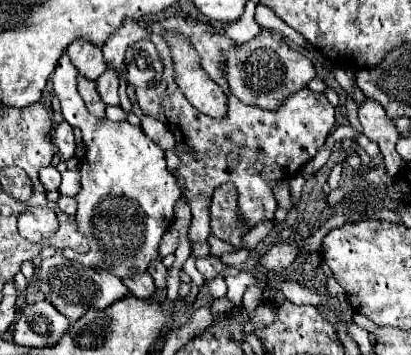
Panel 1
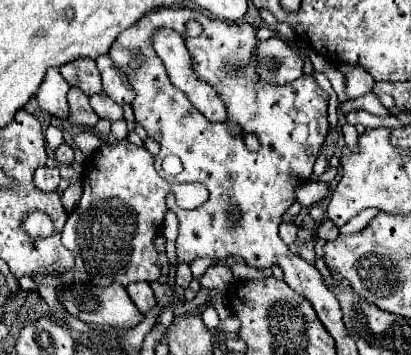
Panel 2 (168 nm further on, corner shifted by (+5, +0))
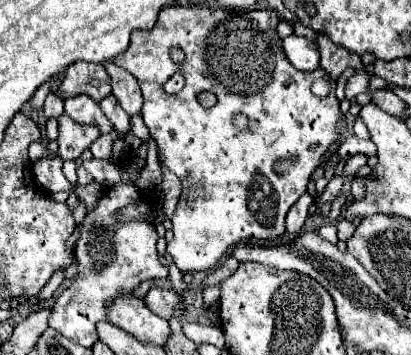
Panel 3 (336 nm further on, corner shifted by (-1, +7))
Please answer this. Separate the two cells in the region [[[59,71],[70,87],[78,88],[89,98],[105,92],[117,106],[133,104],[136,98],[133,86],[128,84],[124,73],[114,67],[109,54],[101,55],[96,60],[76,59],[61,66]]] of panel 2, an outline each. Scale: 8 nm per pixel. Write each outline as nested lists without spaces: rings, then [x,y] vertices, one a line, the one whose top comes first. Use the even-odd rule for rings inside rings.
[[[109,54],[101,55],[96,59],[96,67],[102,80],[102,92],[112,99],[117,106],[133,104],[136,98],[136,91],[128,84],[126,76],[117,67],[114,67],[113,60]]]
[[[76,59],[74,62],[61,66],[59,71],[70,87],[78,88],[89,98],[102,92],[102,80],[96,67],[96,60]]]

